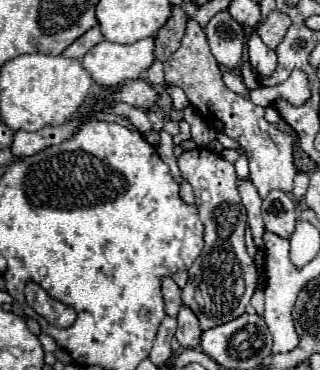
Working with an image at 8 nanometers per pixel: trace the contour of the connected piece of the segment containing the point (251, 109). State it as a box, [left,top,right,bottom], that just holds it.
[164,20,296,198]

